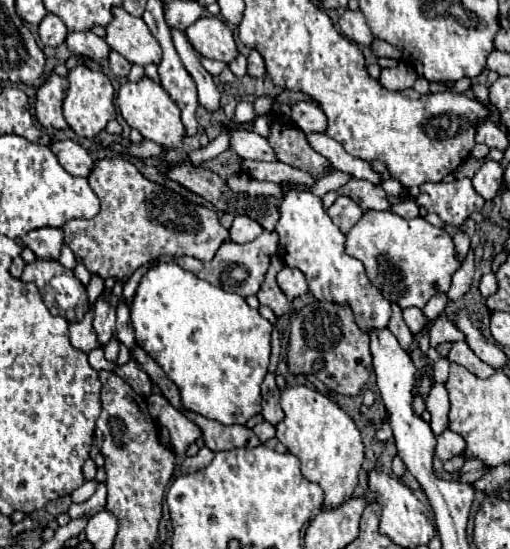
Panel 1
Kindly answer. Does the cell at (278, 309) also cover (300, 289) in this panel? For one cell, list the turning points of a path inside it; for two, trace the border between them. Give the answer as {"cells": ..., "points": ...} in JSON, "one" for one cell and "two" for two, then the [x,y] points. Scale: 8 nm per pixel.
{"cells":"two","points":[[284,265],[283,269],[277,273],[276,280],[281,291],[285,293],[285,297],[291,303]]}

